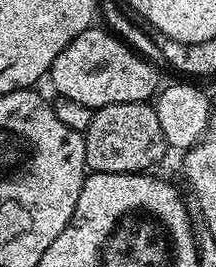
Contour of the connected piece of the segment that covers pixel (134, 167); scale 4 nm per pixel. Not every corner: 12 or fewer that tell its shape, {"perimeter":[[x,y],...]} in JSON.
{"perimeter":[[150,102],[98,108],[88,172],[147,173],[169,151]]}

